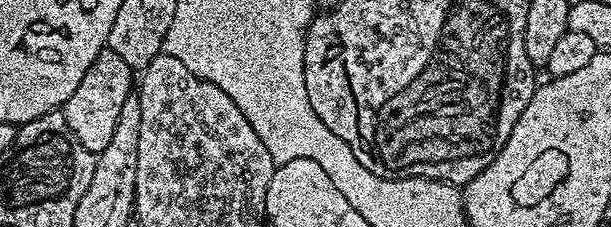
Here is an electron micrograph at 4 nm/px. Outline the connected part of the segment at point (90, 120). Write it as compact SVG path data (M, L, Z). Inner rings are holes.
M109 49L97 53L85 77L81 77L81 85L77 85L73 97L69 97L69 101L61 108L65 121L69 121L69 129L73 129L73 137L77 137L77 141L81 141L81 145L93 153L103 151L113 138L113 128L117 126L117 117L125 105L125 97L132 94L131 67L125 65L125 61L121 61L121 57Z

